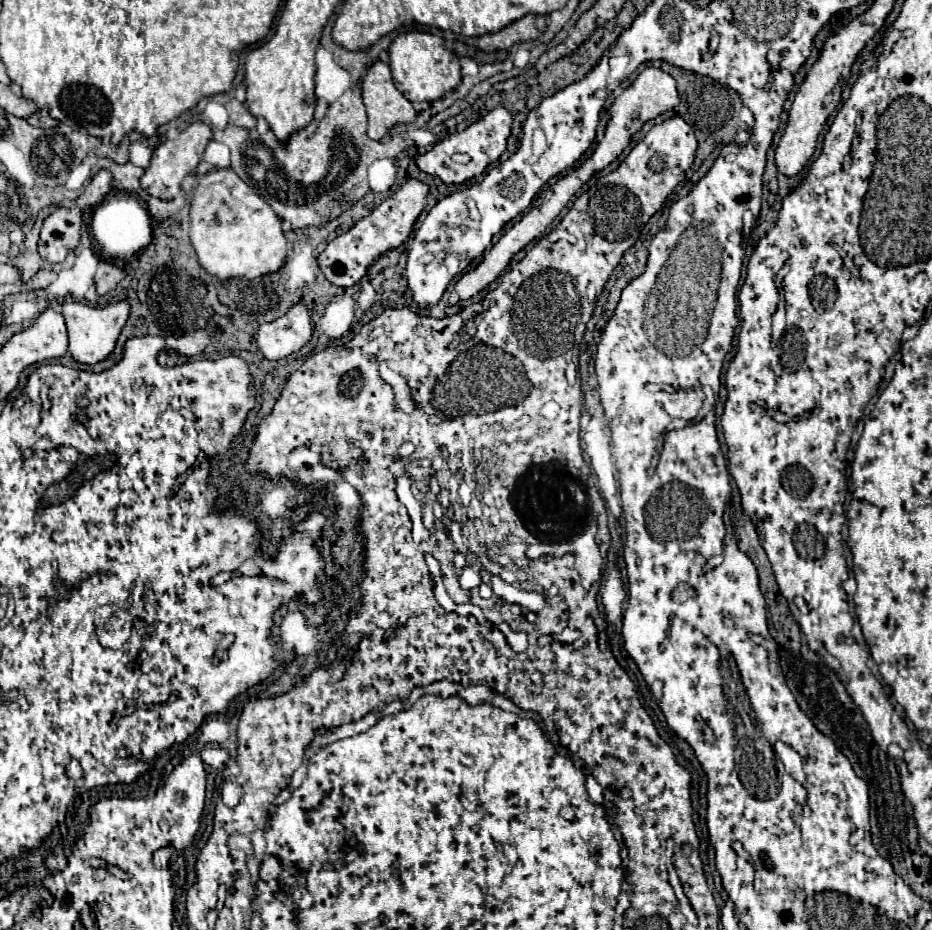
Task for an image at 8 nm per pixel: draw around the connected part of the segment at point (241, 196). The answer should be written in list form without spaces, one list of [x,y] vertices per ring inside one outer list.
[[[220,168],[204,174],[198,180],[198,186],[192,194],[190,202],[190,244],[196,250],[200,266],[216,276],[220,282],[230,278],[246,278],[254,280],[258,276],[266,276],[276,272],[286,258],[286,238],[282,232],[282,222],[272,210],[272,206],[260,198],[234,170]]]

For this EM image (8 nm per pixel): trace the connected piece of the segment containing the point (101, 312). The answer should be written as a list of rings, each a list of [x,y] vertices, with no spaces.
[[[66,302],[62,306],[62,314],[66,320],[68,338],[70,338],[70,356],[80,364],[92,366],[96,362],[106,360],[112,354],[120,332],[126,326],[130,306],[128,306],[128,302],[116,302],[106,308],[92,308],[82,302]]]

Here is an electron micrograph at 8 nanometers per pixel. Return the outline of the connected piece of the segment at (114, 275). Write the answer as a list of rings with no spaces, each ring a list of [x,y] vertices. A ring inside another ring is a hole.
[[[102,260],[98,266],[98,272],[96,272],[96,278],[94,278],[96,280],[96,294],[104,296],[104,294],[112,292],[124,276],[126,276],[124,268],[118,268],[116,264]]]

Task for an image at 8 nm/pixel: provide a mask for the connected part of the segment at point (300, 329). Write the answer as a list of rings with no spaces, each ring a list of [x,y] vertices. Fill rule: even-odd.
[[[294,304],[282,318],[260,326],[258,348],[268,360],[280,360],[298,352],[310,336],[310,314],[302,304]]]

